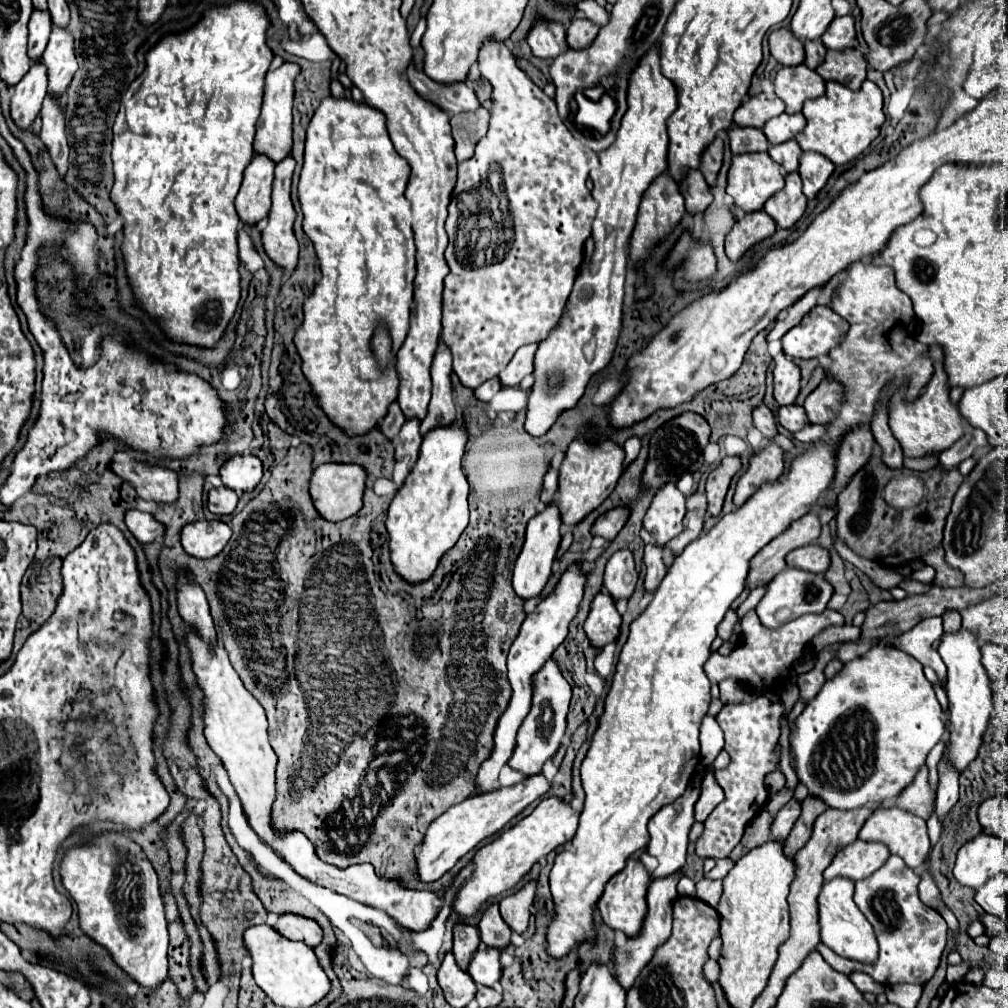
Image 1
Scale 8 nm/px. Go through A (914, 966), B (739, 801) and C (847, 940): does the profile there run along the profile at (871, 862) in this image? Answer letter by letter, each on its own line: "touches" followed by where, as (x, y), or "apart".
A: touches (873, 871)
B: apart
C: touches (841, 877)

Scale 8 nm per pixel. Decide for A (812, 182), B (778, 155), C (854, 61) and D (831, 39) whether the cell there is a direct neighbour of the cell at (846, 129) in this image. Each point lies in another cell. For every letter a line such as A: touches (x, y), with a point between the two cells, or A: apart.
A: touches (822, 155)
B: touches (799, 145)
C: touches (846, 86)
D: apart

